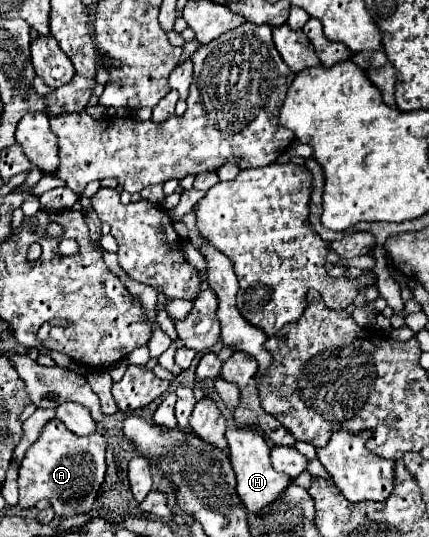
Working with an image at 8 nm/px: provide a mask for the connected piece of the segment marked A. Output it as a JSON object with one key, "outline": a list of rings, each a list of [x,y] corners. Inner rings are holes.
{"outline":[[[57,418],[49,420],[21,462],[19,506],[33,508],[39,500],[47,500],[57,516],[71,518],[75,514],[89,512],[99,486],[105,480],[105,448],[107,440],[99,432],[77,436],[69,432]]]}

